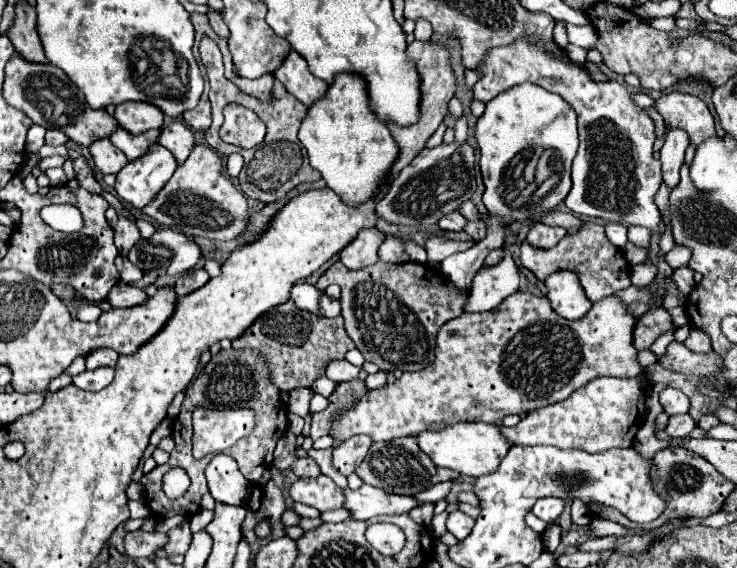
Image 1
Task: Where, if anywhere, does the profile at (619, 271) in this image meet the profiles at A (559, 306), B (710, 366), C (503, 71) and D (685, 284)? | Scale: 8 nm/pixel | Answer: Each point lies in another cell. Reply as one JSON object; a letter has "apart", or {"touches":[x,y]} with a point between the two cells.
{"A":{"touches":[576,277]},"B":"apart","C":{"touches":[596,220]},"D":"apart"}

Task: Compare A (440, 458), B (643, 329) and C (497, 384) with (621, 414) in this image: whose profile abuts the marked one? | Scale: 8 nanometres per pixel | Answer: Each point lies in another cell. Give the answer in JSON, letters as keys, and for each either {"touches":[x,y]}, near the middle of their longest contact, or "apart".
{"A":{"touches":[503,436]},"B":"apart","C":{"touches":[579,389]}}

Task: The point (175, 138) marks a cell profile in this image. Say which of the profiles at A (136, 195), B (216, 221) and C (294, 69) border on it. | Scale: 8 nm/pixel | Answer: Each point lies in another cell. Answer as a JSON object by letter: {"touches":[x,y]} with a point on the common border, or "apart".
{"A":{"touches":[169,152]},"B":{"touches":[188,154]},"C":"apart"}

